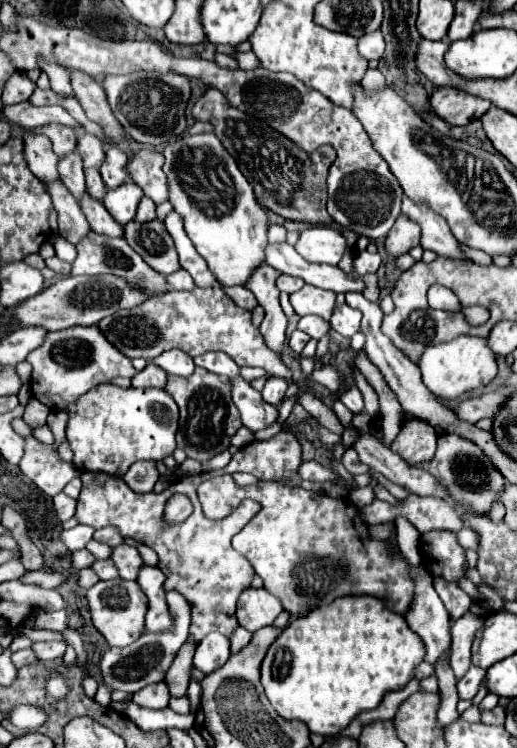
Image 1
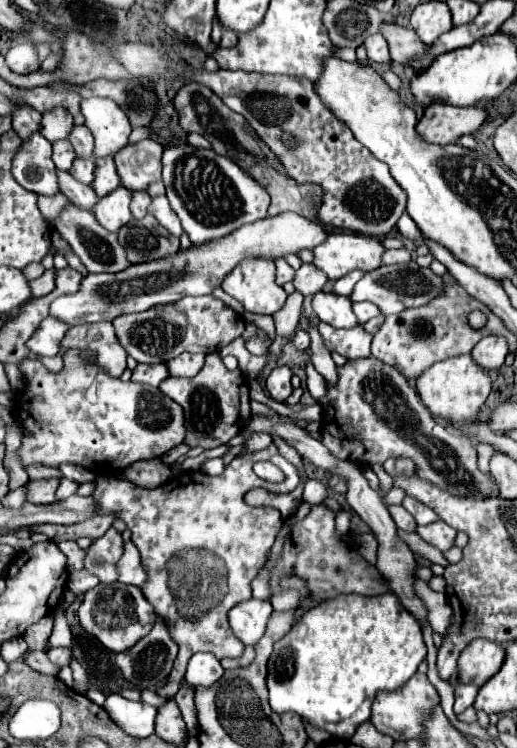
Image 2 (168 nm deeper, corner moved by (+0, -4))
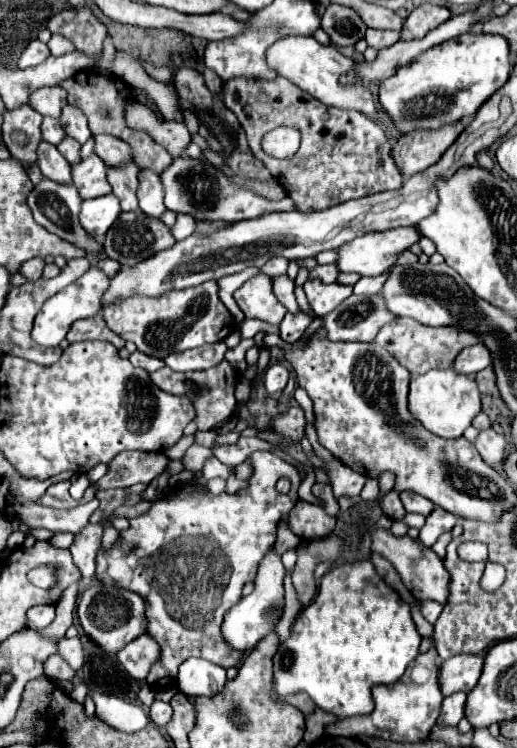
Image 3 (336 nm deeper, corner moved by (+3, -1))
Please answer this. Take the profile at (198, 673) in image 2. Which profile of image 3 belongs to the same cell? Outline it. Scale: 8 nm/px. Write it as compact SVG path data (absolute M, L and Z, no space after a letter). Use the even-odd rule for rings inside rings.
M189 658L181 664L177 686L191 700L199 696L215 696L223 690L227 678L225 668L215 666L203 658Z

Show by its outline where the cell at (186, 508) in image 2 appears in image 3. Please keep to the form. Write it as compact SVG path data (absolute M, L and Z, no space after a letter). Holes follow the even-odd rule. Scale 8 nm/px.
M255 452L251 454L251 462L253 476L249 478L249 488L245 492L235 496L227 492L213 496L209 492L197 494L187 492L183 488L175 488L165 498L153 502L149 512L129 520L129 528L119 532L119 538L111 546L111 550L99 552L95 572L97 580L101 584L113 584L137 592L147 604L147 634L161 646L159 662L155 662L147 676L147 682L151 686L173 686L177 680L179 666L191 656L205 658L223 668L231 668L241 662L241 654L231 650L221 638L223 616L231 606L241 600L243 586L255 578L259 560L275 542L277 522L281 514L289 512L295 506L297 488L301 484L299 470L271 452ZM279 478L291 480L289 494L279 494L275 490L275 482Z

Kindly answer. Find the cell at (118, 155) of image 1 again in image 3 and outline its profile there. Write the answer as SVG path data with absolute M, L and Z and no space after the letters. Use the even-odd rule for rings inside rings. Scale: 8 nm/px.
M91 154L89 158L81 160L79 166L73 166L71 178L83 200L99 198L99 196L105 196L111 192L111 186L105 178L105 170L107 170L107 166L103 164L103 160L97 154Z

